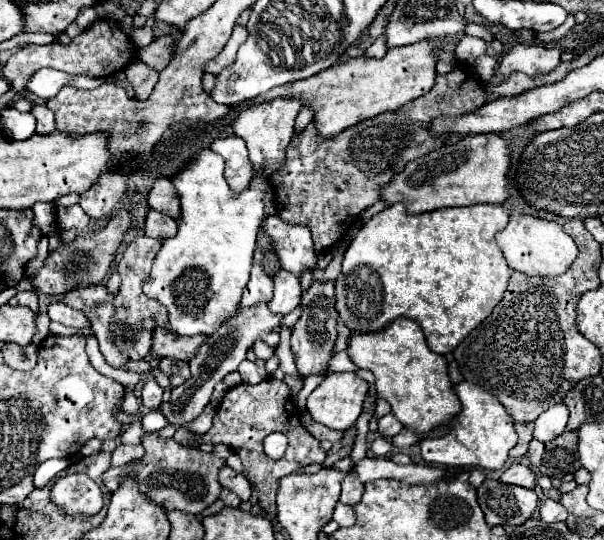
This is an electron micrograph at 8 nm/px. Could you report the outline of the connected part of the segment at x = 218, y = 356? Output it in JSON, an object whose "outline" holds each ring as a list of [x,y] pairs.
{"outline":[[[258,302],[250,308],[238,308],[238,312],[234,316],[230,316],[228,320],[222,322],[222,326],[208,336],[208,340],[198,348],[196,356],[190,360],[190,372],[192,376],[178,388],[172,388],[172,398],[170,402],[164,402],[160,406],[160,412],[164,414],[164,418],[168,420],[168,424],[174,426],[186,426],[190,422],[194,422],[204,406],[210,402],[212,390],[214,386],[230,372],[234,372],[238,368],[238,364],[246,358],[248,348],[262,338],[262,334],[274,332],[280,328],[280,322],[284,320],[282,314],[274,314],[268,308],[268,302]]]}

